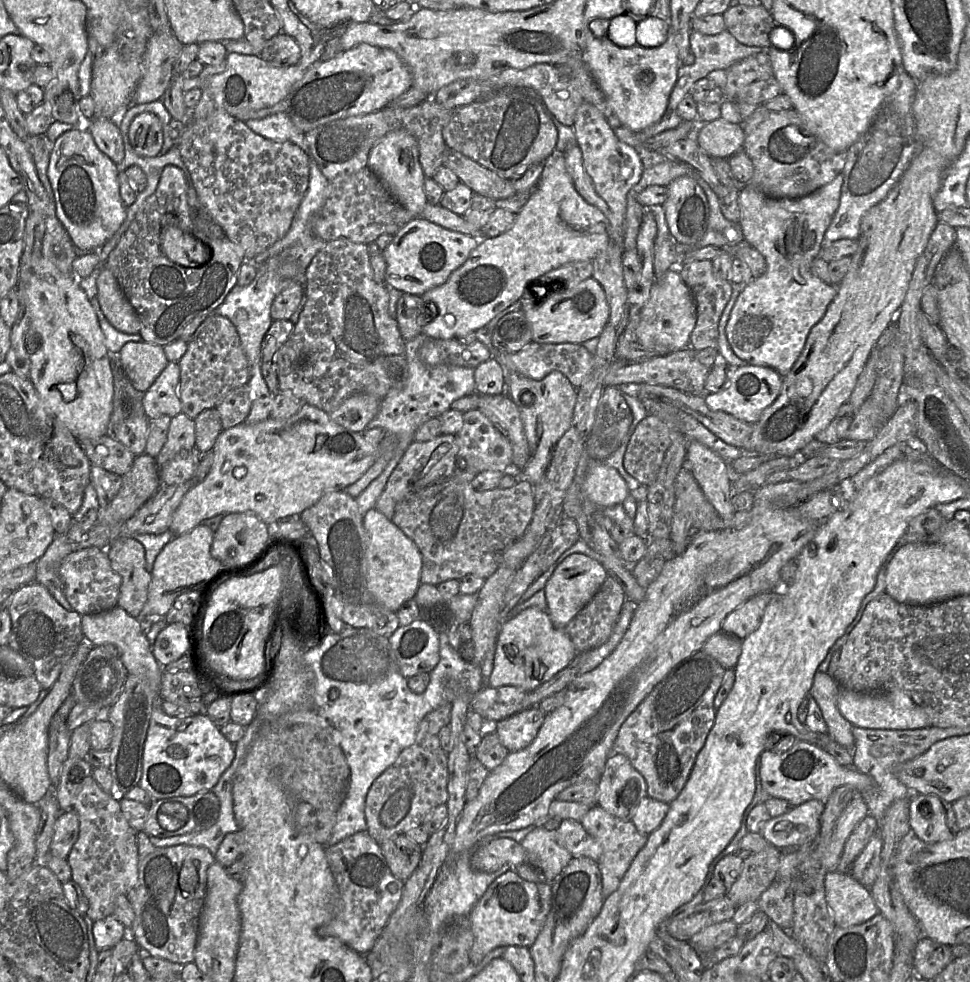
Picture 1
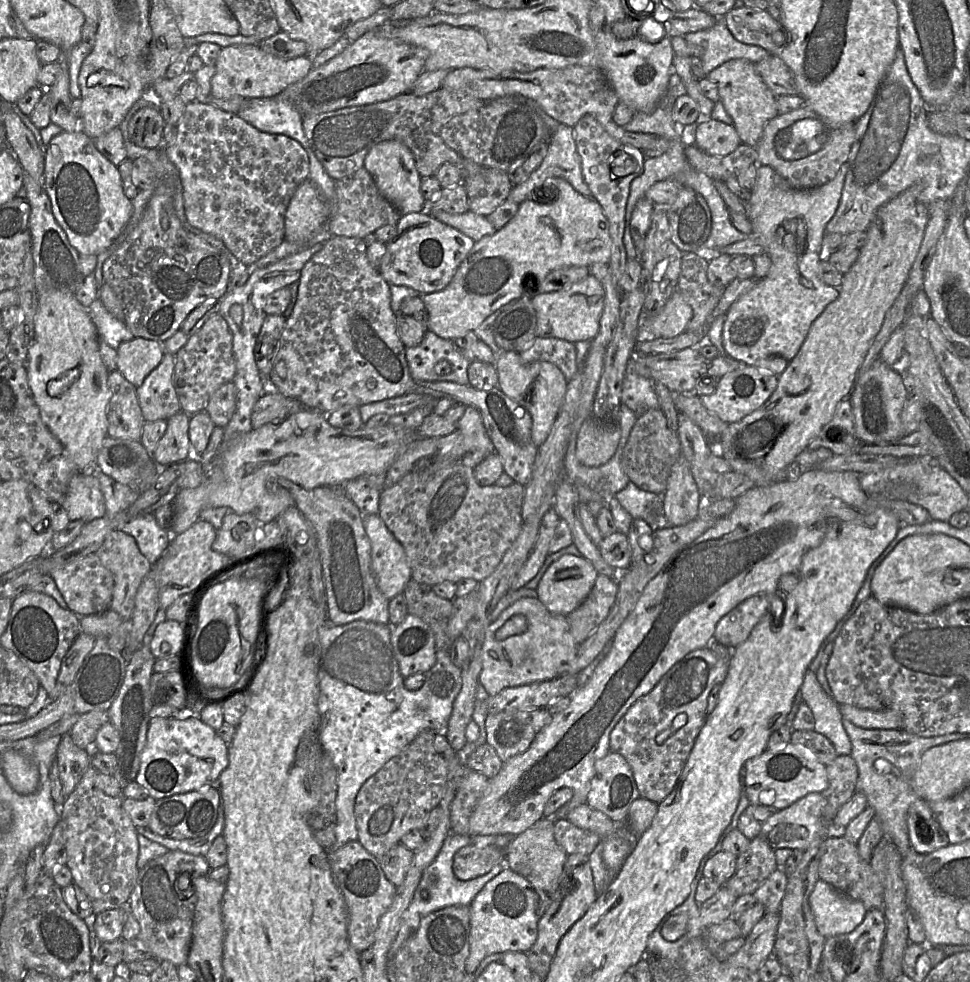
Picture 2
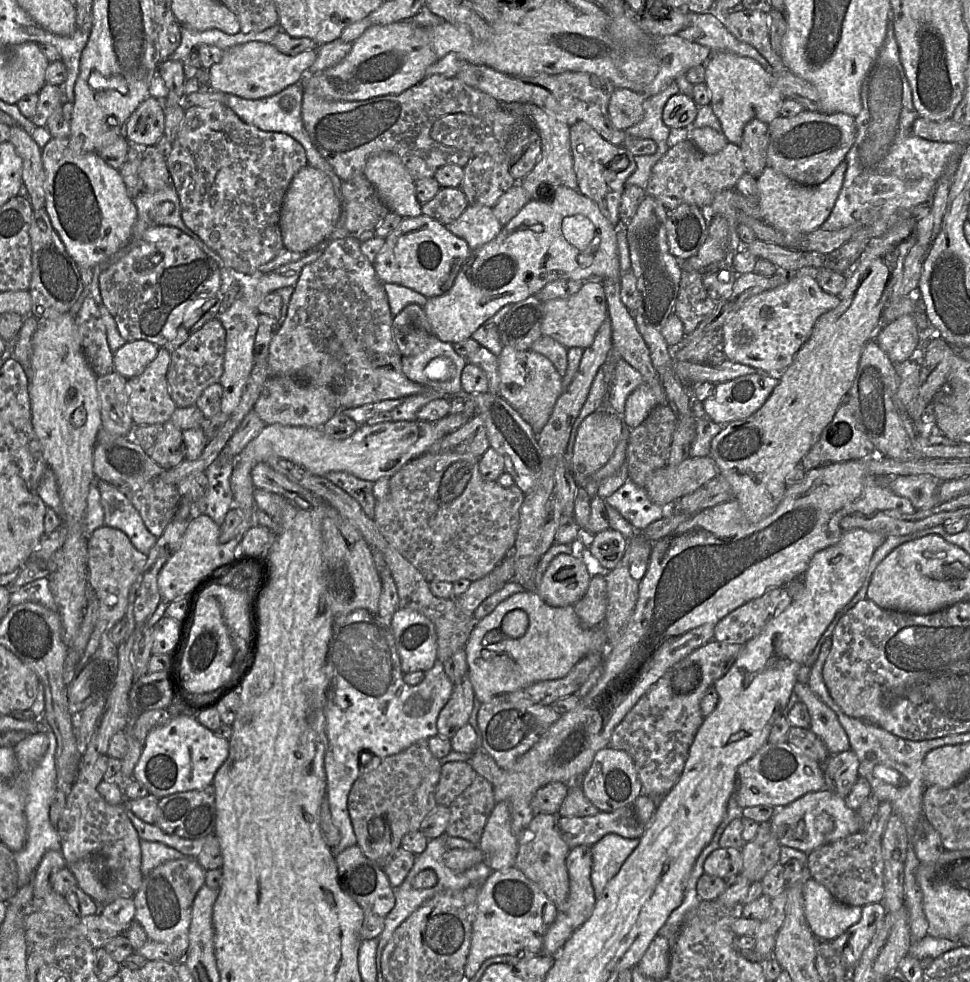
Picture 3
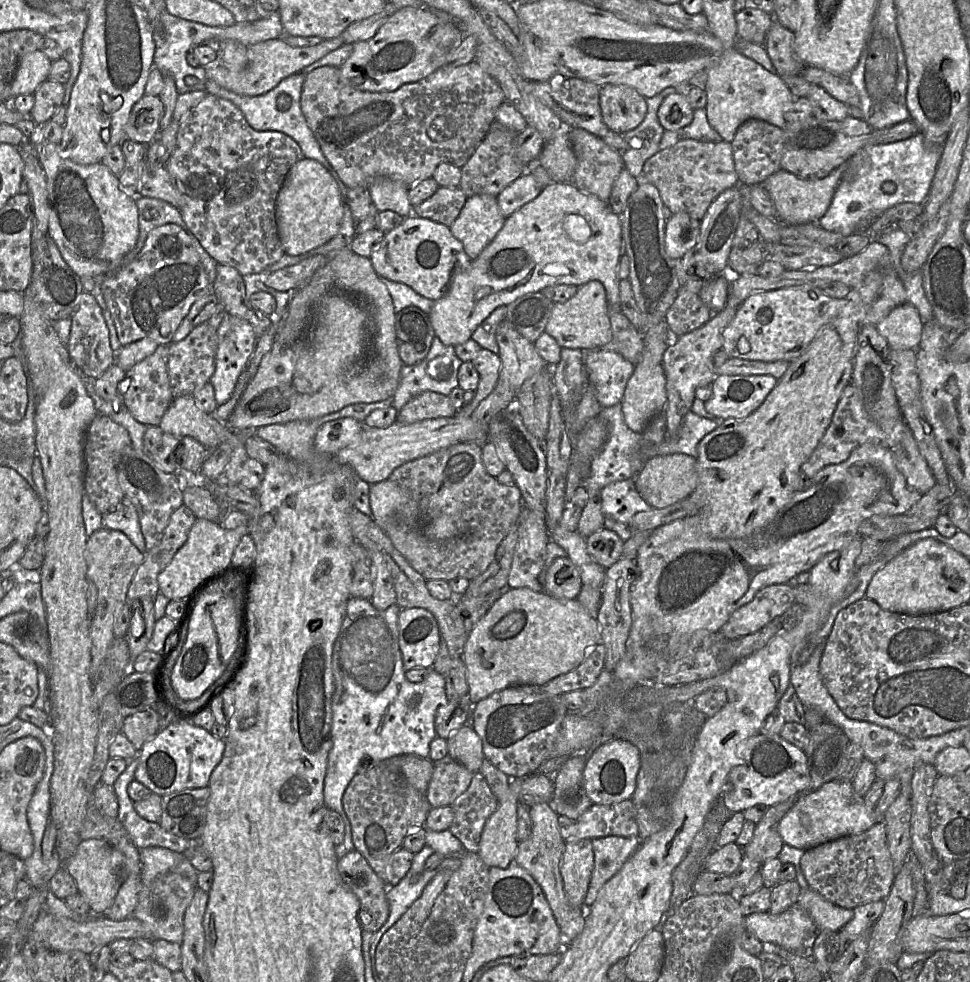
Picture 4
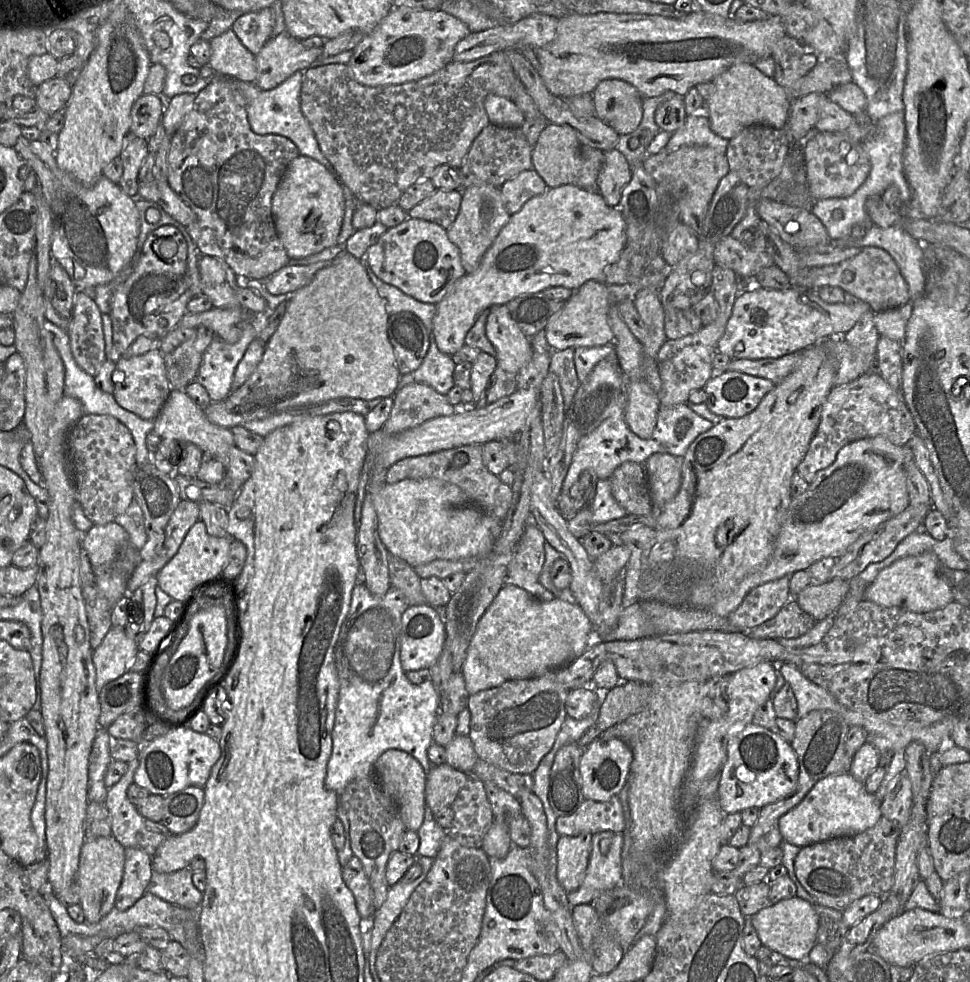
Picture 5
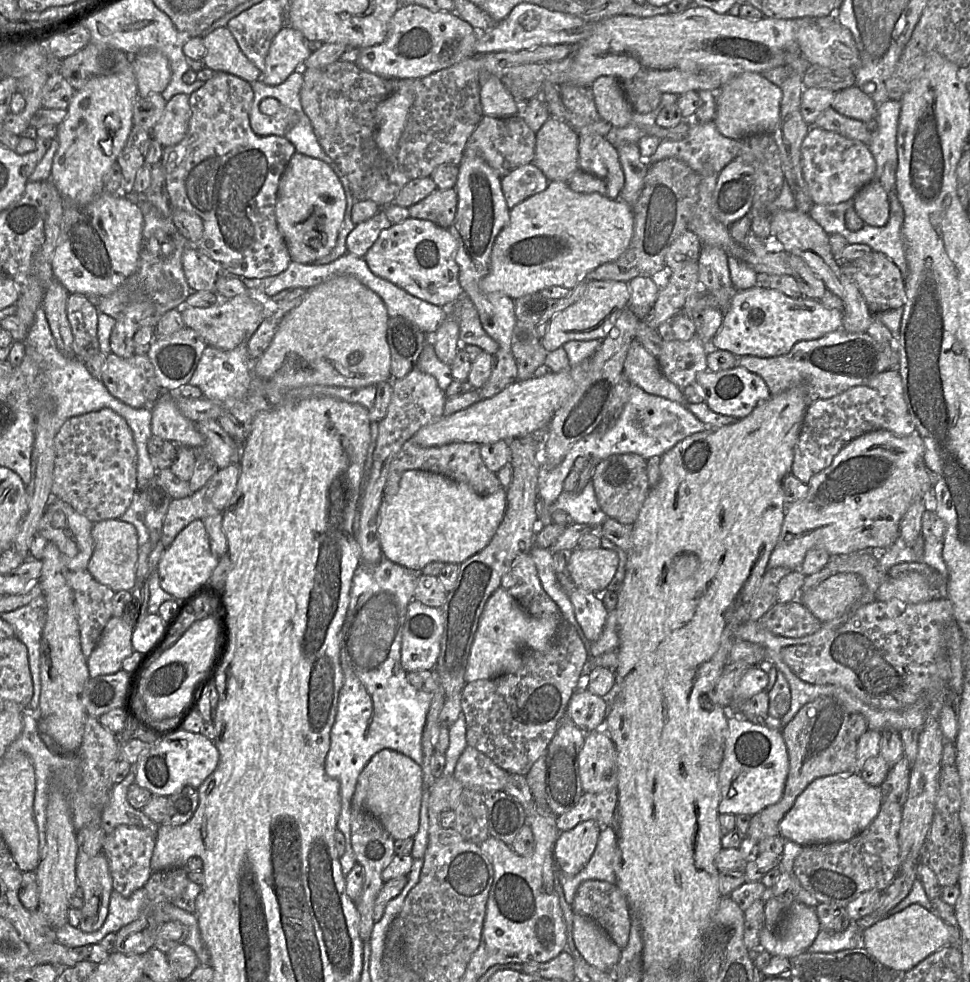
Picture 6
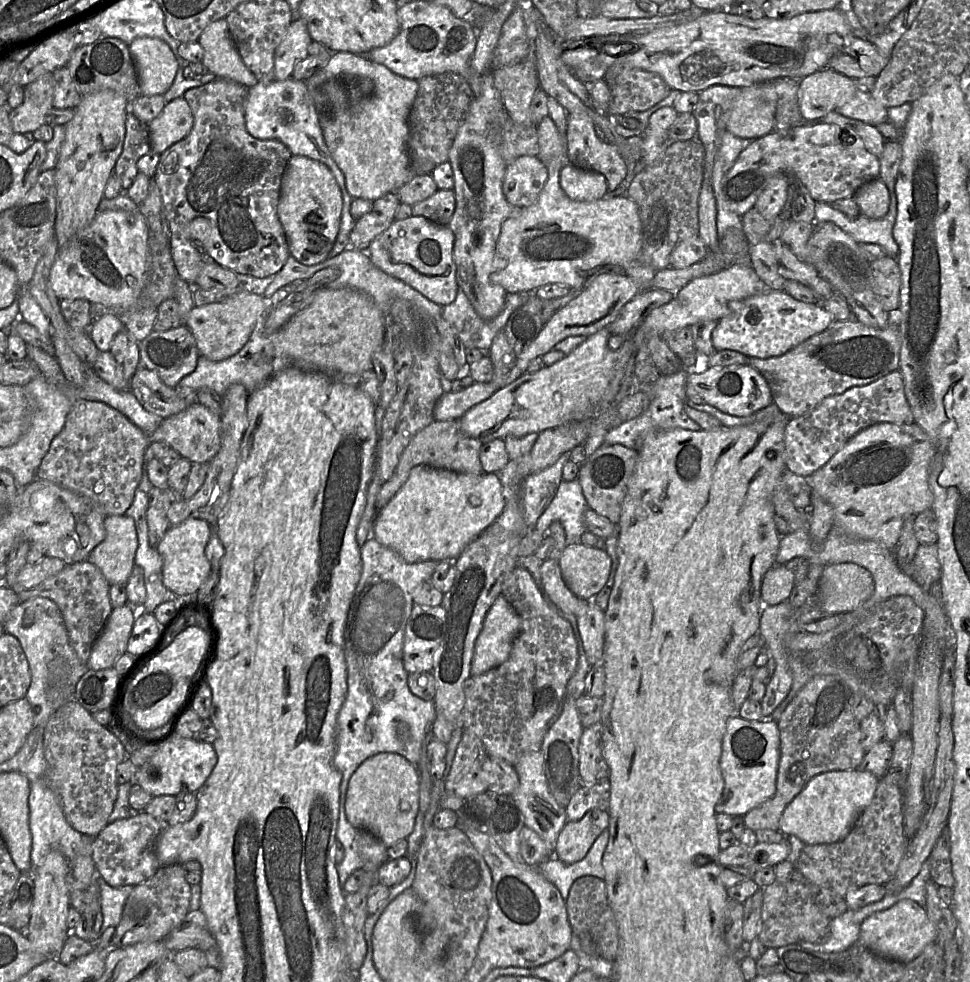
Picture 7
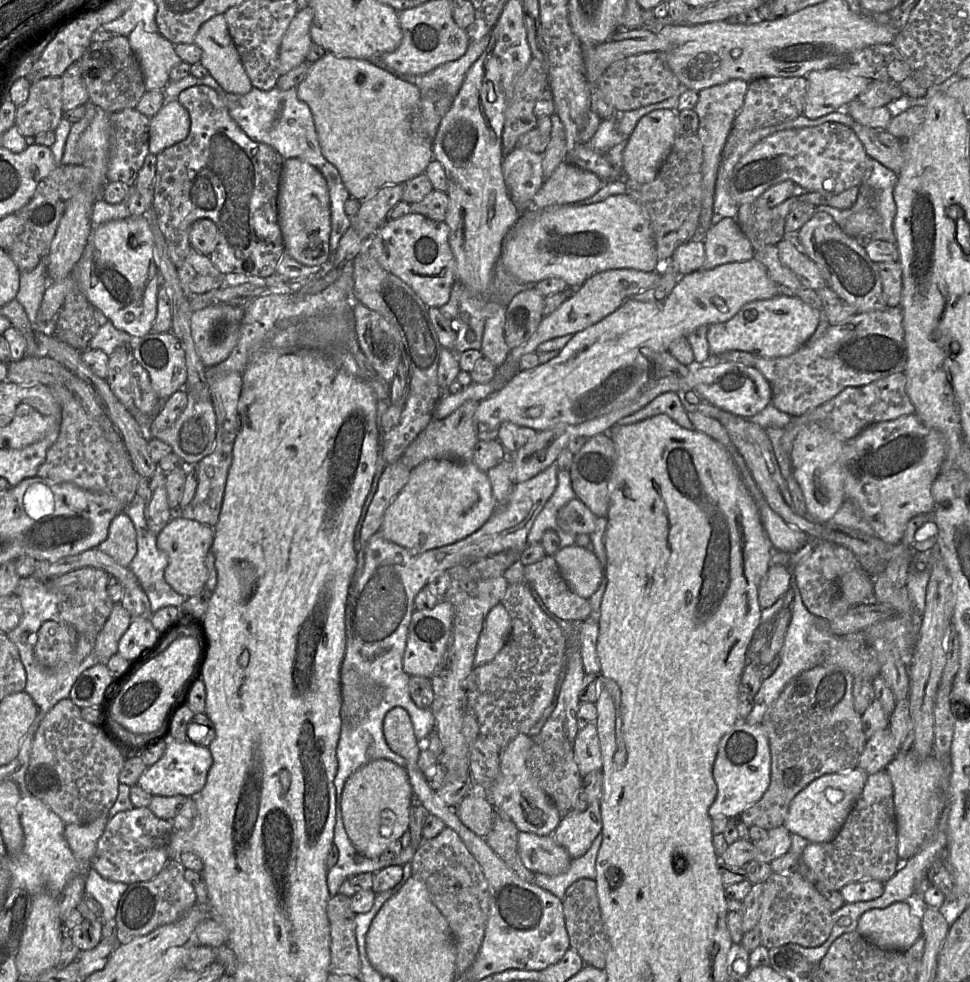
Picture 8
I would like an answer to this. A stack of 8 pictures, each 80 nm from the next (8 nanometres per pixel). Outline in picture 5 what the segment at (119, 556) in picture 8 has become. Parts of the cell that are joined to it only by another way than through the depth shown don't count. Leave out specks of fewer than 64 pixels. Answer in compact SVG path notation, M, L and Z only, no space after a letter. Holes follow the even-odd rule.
M116 522L94 525L82 535L82 548L87 553L94 572L94 567L110 563L118 549L129 543L127 531Z

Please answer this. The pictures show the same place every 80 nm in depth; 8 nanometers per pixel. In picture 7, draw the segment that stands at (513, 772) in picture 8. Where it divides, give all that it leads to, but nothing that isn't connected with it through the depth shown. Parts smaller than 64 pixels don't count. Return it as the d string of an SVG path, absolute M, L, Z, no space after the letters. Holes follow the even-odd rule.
M541 750L526 753L514 765L519 785L511 795L524 817L525 826L533 830L551 850L555 849L559 832L567 822L565 808L560 806L548 787Z

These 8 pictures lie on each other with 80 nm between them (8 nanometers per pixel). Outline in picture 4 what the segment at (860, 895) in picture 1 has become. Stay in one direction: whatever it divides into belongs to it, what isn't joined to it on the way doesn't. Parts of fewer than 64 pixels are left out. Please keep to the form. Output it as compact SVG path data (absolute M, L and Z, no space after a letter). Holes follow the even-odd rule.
M810 887L801 889L800 904L811 916L818 930L840 931L853 917L853 909L837 906Z

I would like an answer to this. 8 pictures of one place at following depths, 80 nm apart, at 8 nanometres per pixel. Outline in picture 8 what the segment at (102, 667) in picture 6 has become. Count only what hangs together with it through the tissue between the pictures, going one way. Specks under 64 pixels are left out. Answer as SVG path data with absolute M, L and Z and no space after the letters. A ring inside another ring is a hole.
M120 603L114 604L95 640L94 652L98 663L106 663L109 658L117 654L119 641L131 622L130 613Z

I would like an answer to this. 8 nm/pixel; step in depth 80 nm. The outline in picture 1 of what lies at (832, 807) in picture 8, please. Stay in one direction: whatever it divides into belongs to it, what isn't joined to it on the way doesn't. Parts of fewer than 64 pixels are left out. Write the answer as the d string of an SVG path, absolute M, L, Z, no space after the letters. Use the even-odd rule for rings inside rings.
M808 800L780 816L770 818L759 834L777 849L798 849L819 833L824 808L825 803L821 800Z

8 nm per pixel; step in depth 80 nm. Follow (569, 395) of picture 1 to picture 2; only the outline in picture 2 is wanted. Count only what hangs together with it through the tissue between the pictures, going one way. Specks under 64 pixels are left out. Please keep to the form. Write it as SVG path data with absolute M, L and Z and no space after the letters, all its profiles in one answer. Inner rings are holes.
M500 351L495 366L498 373L497 387L528 413L532 423L532 440L539 447L551 431L563 403L568 381L554 364L546 361L525 363L519 352L515 351Z

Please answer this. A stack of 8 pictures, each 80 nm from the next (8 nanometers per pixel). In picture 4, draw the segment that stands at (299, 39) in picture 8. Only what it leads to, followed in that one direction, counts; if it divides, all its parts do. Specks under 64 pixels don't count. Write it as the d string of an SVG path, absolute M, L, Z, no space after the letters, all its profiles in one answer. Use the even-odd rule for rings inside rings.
M342 36L325 39L311 47L292 47L281 38L271 39L248 46L248 64L241 71L232 71L222 63L204 66L207 80L215 81L222 88L244 96L259 96L276 87L286 77L302 71L305 67L321 59L329 52L344 45Z

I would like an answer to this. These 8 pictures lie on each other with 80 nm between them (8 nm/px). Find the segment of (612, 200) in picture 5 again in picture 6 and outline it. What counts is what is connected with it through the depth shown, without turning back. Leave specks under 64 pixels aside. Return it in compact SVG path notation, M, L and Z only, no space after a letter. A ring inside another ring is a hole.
M578 134L578 138L579 169L602 179L606 184L606 196L610 199L618 199L625 178L616 147L598 134Z

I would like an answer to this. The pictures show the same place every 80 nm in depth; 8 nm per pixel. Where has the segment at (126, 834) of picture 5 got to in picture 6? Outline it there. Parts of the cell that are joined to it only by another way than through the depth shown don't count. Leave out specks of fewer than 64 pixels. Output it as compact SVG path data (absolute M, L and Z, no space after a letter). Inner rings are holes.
M136 765L125 779L113 786L110 800L101 816L101 826L106 834L111 833L119 825L131 825L157 833L159 824L152 821L142 810L130 805L127 800L128 788L135 781Z

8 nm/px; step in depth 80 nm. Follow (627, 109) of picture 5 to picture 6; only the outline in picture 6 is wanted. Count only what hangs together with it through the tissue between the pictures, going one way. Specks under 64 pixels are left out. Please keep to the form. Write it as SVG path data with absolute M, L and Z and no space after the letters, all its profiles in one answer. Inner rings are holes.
M601 76L591 84L590 90L603 121L617 128L624 128L631 123L634 111L619 79Z

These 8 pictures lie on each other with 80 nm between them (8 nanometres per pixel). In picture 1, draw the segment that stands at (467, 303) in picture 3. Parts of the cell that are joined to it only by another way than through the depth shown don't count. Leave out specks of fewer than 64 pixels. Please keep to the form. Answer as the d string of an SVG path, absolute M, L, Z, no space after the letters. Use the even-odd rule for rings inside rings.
M555 149L543 163L541 178L526 204L517 213L514 224L496 237L481 238L464 264L456 269L444 284L420 296L426 312L426 322L421 326L421 333L429 338L457 339L475 332L498 313L522 299L525 290L538 283L543 274L571 262L592 261L609 243L608 219L599 208L588 203L577 192L566 171L563 151Z

